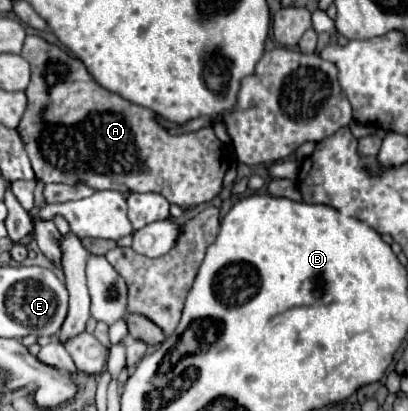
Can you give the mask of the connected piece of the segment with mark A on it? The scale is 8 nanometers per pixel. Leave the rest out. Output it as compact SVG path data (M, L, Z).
M38 35L26 37L22 57L32 67L32 79L24 91L28 97L28 107L18 125L18 133L24 137L24 147L40 181L68 185L72 185L72 181L80 181L92 189L114 189L120 193L154 191L182 209L194 209L218 197L230 161L224 143L218 141L212 127L186 135L170 135L168 129L158 125L154 111L106 91L94 81L80 59L68 55L58 45L52 45Z

